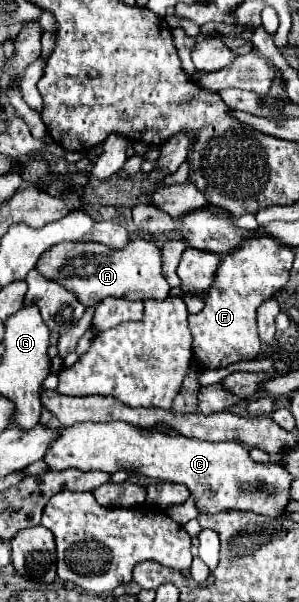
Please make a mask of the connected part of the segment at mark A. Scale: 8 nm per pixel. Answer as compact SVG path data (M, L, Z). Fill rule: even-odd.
M133 239L119 251L101 243L57 243L39 257L35 269L45 279L55 279L55 283L71 289L85 307L97 307L105 297L123 297L129 301L165 299L171 291L161 275L161 251L145 239Z

